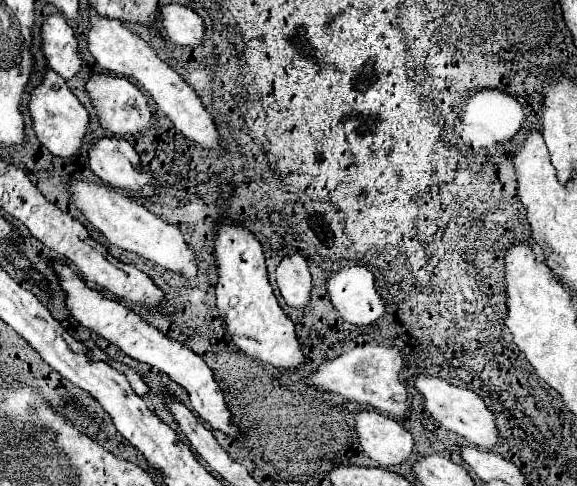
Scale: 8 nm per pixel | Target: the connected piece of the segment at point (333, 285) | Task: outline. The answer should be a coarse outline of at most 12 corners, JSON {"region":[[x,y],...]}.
{"region":[[346,267],[328,281],[342,319],[376,323],[386,303],[366,267]]}

